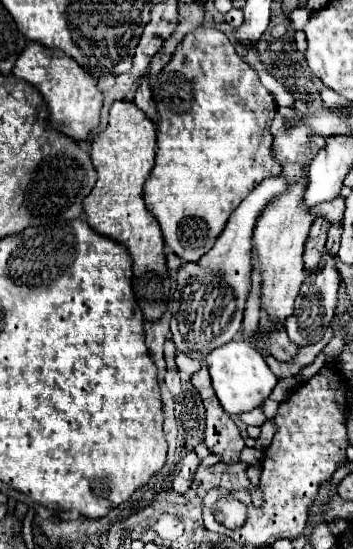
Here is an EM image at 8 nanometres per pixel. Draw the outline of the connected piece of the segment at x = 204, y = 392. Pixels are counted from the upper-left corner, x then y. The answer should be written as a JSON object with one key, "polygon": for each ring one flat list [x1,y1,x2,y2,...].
{"polygon":[[202,361,202,369,192,375,192,385,200,391,204,407,206,407,206,437,204,443,214,455,220,455,224,463,234,463,240,459,240,451,244,449,244,439,240,437,240,429,230,419,230,415,218,405,218,397,210,383,210,373,206,369,206,361]]}

